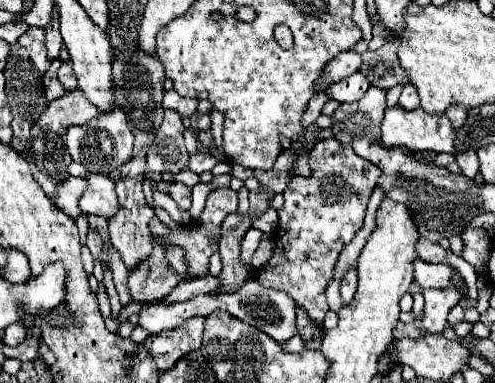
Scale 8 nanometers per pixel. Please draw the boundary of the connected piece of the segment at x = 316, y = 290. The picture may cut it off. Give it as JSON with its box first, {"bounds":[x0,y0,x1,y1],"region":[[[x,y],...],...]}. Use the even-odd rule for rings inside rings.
{"bounds":[254,139,380,323],"region":[[[324,139],[312,147],[310,167],[312,167],[312,175],[308,179],[294,177],[294,183],[290,183],[290,187],[286,187],[286,191],[282,193],[284,205],[278,211],[280,219],[278,219],[278,229],[274,233],[274,241],[276,241],[274,255],[270,257],[268,265],[256,271],[254,279],[258,279],[258,283],[262,283],[264,287],[272,287],[272,289],[280,289],[288,293],[292,299],[296,299],[300,307],[304,307],[306,315],[310,315],[314,323],[322,323],[328,313],[324,291],[332,281],[334,265],[340,257],[342,247],[348,245],[354,239],[354,235],[362,229],[366,203],[370,199],[372,189],[378,183],[380,171],[370,161],[358,157],[350,147],[340,145],[336,139]]]}

